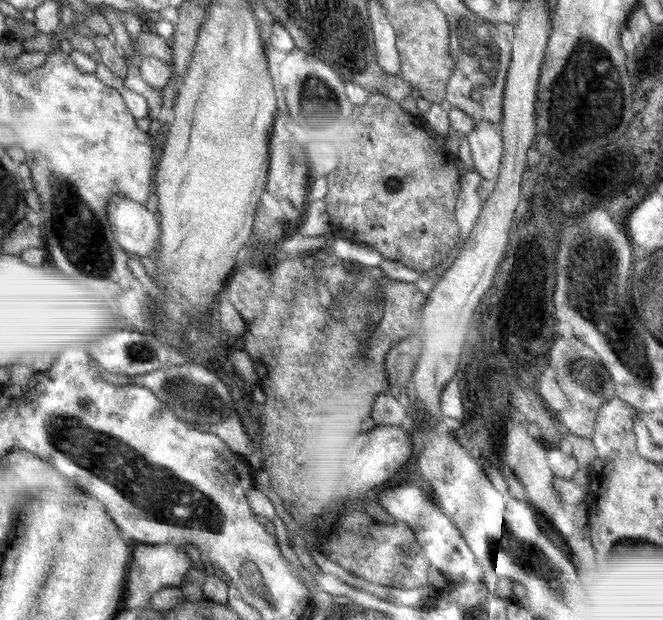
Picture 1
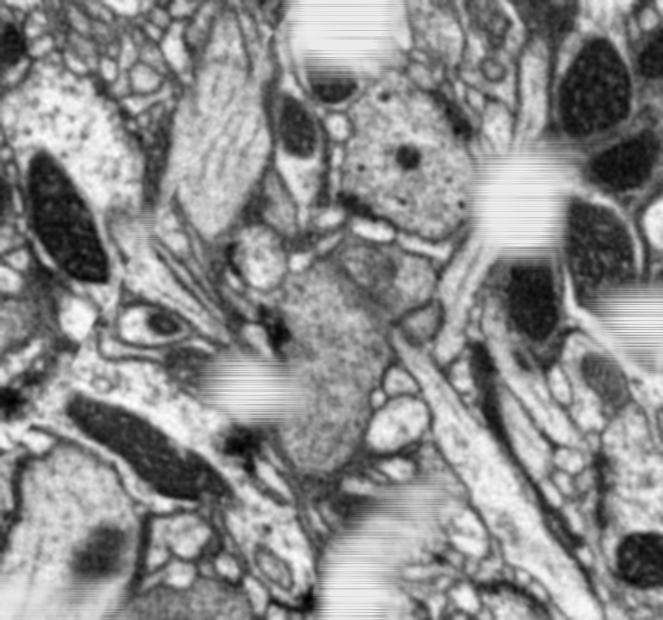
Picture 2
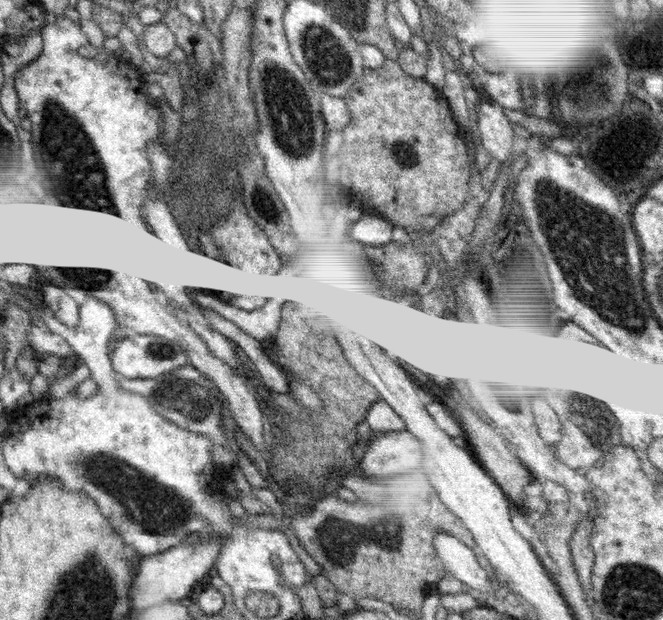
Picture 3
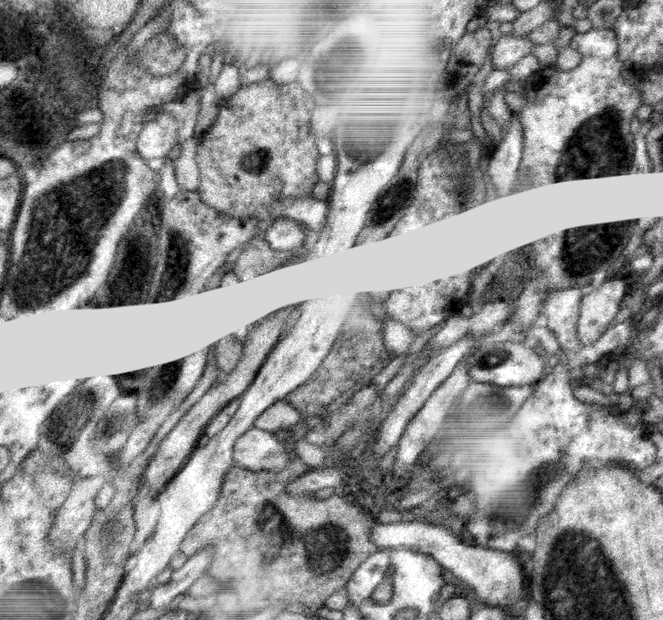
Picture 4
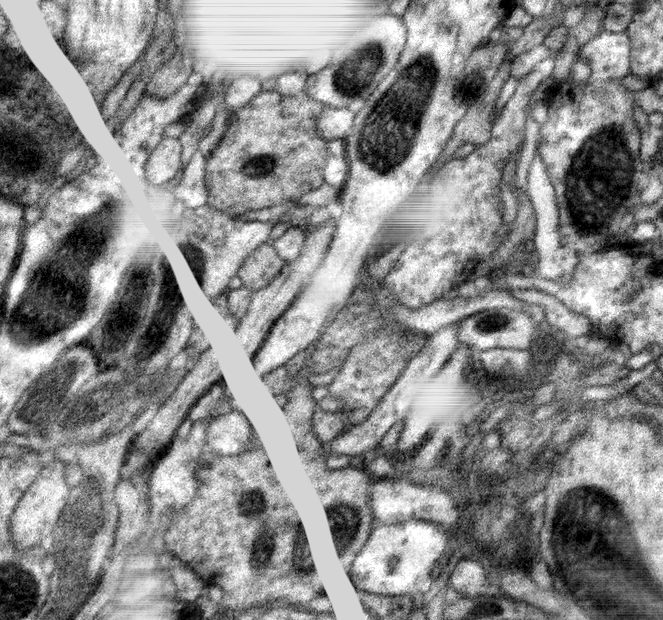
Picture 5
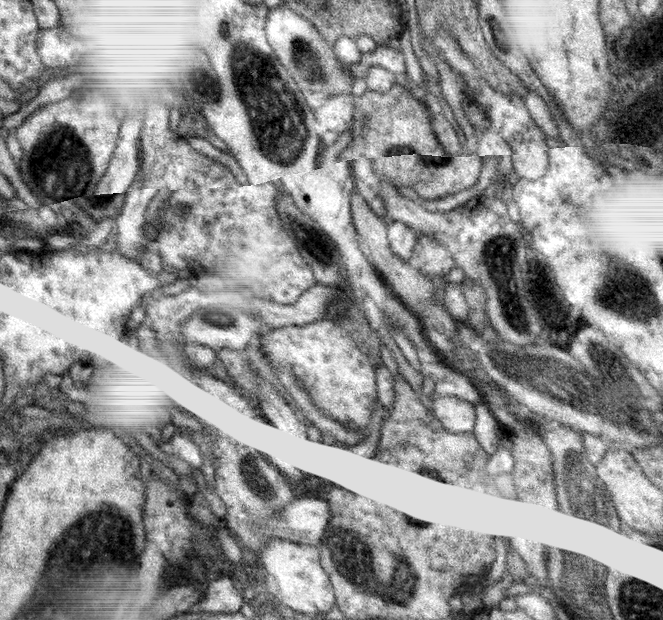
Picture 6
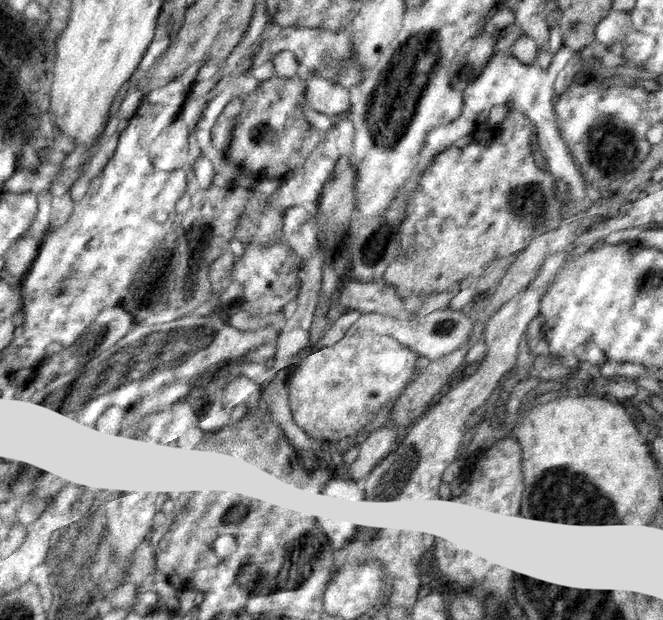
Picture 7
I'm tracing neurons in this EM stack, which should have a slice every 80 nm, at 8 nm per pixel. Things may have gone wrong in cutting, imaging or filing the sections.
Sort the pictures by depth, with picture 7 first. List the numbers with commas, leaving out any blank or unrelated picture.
7, 6, 5, 4, 3, 2, 1

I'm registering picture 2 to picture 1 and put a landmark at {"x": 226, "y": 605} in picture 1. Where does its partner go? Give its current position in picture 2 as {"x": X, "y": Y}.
{"x": 237, "y": 579}

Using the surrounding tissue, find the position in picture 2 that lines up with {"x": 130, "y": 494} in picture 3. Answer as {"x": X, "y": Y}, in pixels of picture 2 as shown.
{"x": 146, "y": 453}

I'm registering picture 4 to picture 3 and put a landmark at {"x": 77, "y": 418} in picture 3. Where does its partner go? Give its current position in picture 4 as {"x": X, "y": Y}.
{"x": 586, "y": 418}

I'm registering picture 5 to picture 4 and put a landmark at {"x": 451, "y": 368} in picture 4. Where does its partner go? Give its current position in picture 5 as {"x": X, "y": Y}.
{"x": 463, "y": 333}

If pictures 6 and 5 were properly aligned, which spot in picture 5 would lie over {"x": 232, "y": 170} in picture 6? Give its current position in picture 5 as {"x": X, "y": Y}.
{"x": 434, "y": 172}

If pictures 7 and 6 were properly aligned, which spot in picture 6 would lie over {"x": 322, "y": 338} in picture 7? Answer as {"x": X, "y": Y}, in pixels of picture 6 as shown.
{"x": 379, "y": 347}

